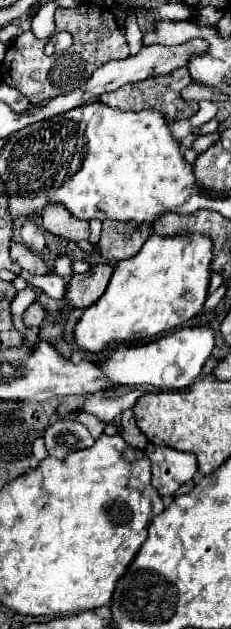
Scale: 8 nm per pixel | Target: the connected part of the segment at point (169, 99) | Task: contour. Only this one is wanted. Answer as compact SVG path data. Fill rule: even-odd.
M177 68L167 76L157 76L157 78L137 82L137 84L127 84L125 88L109 92L109 94L101 96L101 102L115 108L115 110L133 110L133 112L147 110L147 108L157 108L157 110L163 112L163 116L169 122L175 122L175 120L181 120L181 118L191 118L191 114L195 114L199 110L197 102L191 104L191 102L185 102L181 98L181 90L187 88L189 84L191 84L191 78L189 78L187 68ZM191 108L193 108L193 112L191 112Z

